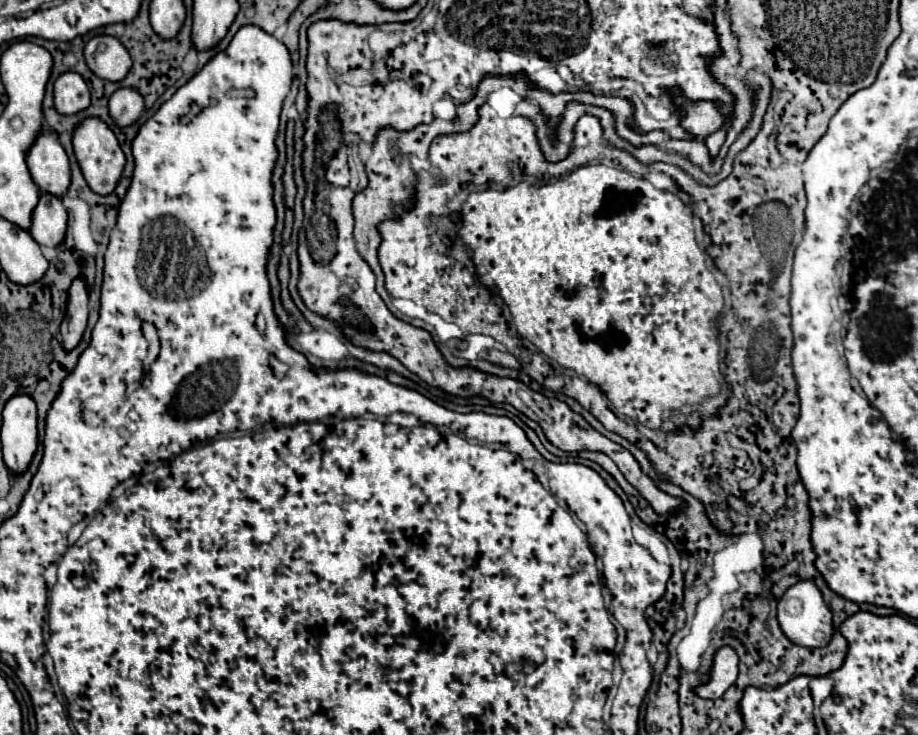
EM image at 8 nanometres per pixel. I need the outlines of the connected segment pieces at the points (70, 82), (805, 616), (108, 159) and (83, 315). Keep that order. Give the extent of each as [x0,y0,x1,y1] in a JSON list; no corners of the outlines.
[[55,72,91,114],[777,580,835,648],[73,118,125,196],[61,278,87,352]]

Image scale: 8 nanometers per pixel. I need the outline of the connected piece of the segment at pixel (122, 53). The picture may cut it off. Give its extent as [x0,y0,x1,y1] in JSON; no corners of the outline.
[85,36,131,82]

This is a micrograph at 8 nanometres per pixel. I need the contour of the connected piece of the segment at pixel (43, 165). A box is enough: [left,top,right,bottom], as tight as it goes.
[27,132,71,198]

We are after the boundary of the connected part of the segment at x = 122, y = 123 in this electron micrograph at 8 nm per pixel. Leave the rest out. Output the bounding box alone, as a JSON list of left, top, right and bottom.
[109,88,143,128]

